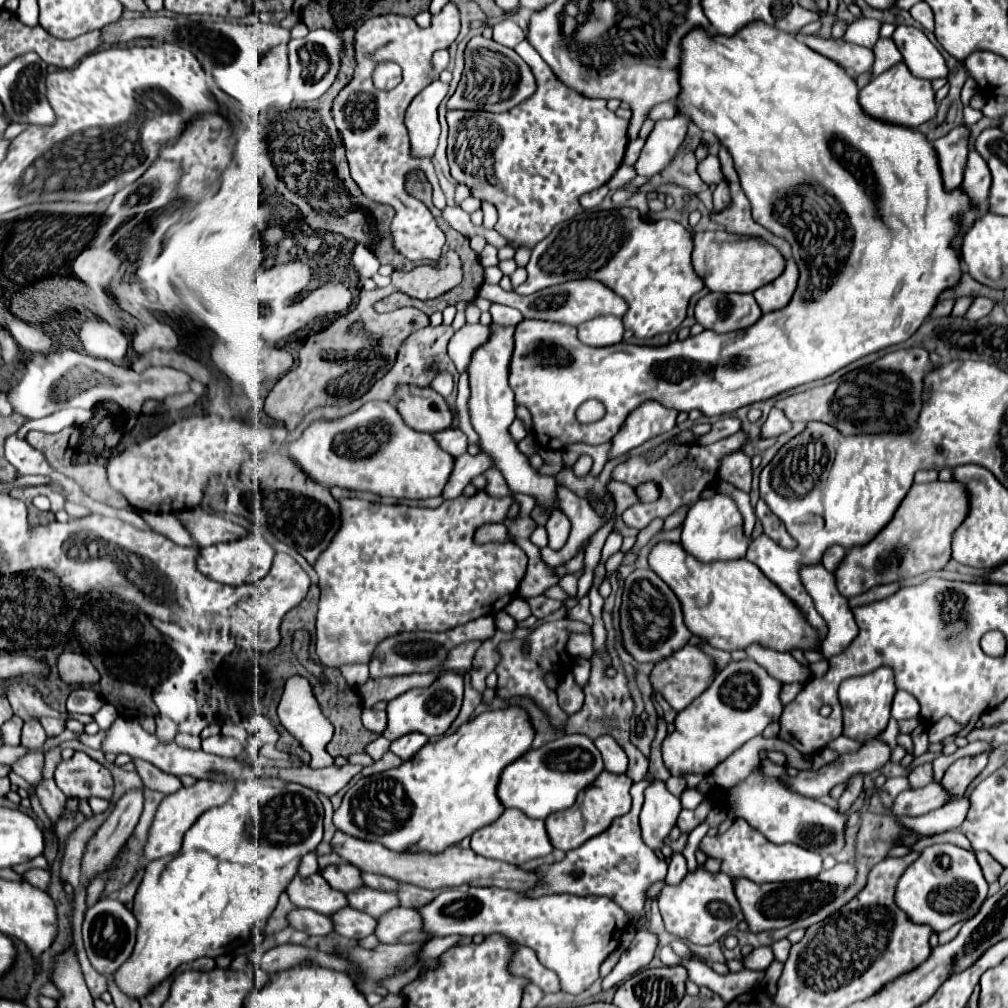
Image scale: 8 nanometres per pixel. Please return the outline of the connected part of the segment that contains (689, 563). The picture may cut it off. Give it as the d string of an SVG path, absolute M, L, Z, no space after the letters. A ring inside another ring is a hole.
M657 542L649 552L649 568L675 592L679 602L683 604L685 624L691 628L695 636L707 638L713 648L733 652L737 648L747 648L753 642L759 642L767 648L775 648L779 652L791 652L793 648L813 650L817 646L817 634L807 624L803 612L797 612L797 606L781 594L781 590L747 558L739 560L717 560L703 564L693 558L685 548L677 542Z

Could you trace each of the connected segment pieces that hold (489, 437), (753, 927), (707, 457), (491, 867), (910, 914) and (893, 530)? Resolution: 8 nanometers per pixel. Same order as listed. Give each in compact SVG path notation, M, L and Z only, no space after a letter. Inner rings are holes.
M495 322L489 324L489 338L485 344L481 344L479 348L473 350L471 360L467 364L467 372L469 372L469 400L467 400L467 408L469 408L469 416L471 416L471 426L473 430L479 434L481 438L481 446L483 452L479 452L477 456L457 456L455 458L455 466L453 472L447 480L447 486L443 490L443 498L457 498L461 496L463 488L471 482L473 476L483 474L491 464L495 464L509 488L513 492L523 492L523 494L531 494L537 498L537 504L541 506L557 506L557 494L555 494L555 478L553 476L541 476L537 474L535 468L529 466L527 458L517 450L517 442L513 442L513 438L509 436L509 424L515 420L515 402L513 402L513 390L507 384L507 368L509 368L509 352L513 352L513 332L515 326L499 326Z
M845 862L837 864L831 870L823 870L817 878L801 880L801 882L789 882L789 884L757 884L747 878L735 878L733 890L741 904L741 912L745 916L745 922L751 932L765 932L765 930L777 930L783 926L793 924L799 918L805 918L831 902L835 896L843 894L843 890L855 880L855 866Z
M737 432L729 438L723 438L715 444L709 444L709 446L689 446L689 444L673 444L655 464L647 464L645 462L645 456L639 456L639 458L629 458L627 462L619 464L615 470L613 470L613 478L615 480L621 480L621 482L627 482L627 484L643 484L643 482L655 482L659 484L659 490L661 490L661 496L655 504L635 504L631 506L629 510L623 512L623 522L627 526L633 526L633 528L645 528L653 518L665 518L669 516L673 510L677 510L679 506L683 504L695 504L699 494L707 488L707 484L713 482L713 478L717 476L717 470L719 470L719 460L733 452L733 450L741 450L741 446L747 442L747 436L745 432Z
M335 832L331 848L343 856L347 862L351 862L353 866L357 866L363 872L373 872L373 874L383 874L389 876L393 880L399 882L407 882L419 888L457 888L461 884L467 886L497 886L497 888L507 888L507 890L527 890L537 886L537 876L531 872L525 872L513 864L507 862L499 862L499 860L489 860L483 858L479 854L475 854L471 848L461 848L459 844L449 846L447 850L433 854L433 852L393 852L389 848L385 848L383 844L377 842L367 842L367 840L359 840L353 838L345 832Z
M955 844L927 846L919 858L907 866L895 888L895 904L915 924L927 924L935 932L951 928L955 922L977 912L987 896L987 882L975 852L963 850Z
M931 482L913 484L909 494L899 504L887 526L867 544L847 550L843 562L835 568L835 580L841 596L857 596L857 574L863 576L865 590L889 584L895 580L911 578L927 570L941 570L951 558L951 536L957 524L967 514L967 494L959 482Z

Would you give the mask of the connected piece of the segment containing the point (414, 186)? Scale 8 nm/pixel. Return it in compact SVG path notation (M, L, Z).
M421 171L411 172L407 175L407 182L405 183L405 188L408 193L414 197L422 200L432 196L431 185L427 182L425 175Z

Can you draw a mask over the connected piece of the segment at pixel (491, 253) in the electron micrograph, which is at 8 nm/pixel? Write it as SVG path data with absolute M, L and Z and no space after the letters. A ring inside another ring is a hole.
M487 244L484 250L479 255L480 264L486 268L489 266L497 266L499 264L498 249Z

